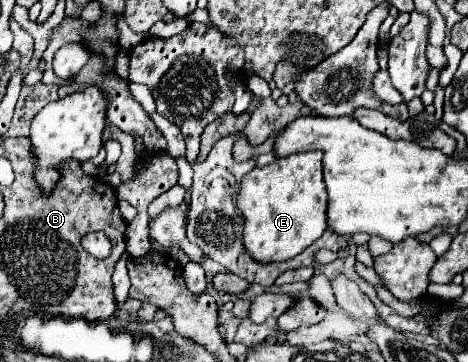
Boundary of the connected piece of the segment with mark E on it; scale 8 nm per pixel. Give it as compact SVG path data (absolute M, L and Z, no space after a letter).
M319 150L291 154L287 158L275 160L275 164L265 168L253 168L243 176L235 204L243 216L243 246L255 262L271 264L295 258L327 230L327 190L321 174L321 156L323 154L319 154Z

